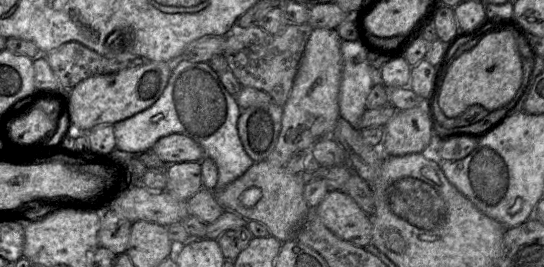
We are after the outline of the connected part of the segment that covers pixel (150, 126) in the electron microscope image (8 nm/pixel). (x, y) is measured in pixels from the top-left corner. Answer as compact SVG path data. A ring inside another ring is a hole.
M178 59L158 100L147 109L113 125L116 148L125 152L143 152L151 149L161 137L184 134L203 148L206 157L214 160L218 168L218 182L214 190L221 190L255 163L244 150L238 134L241 112L236 97L226 90L208 62Z

